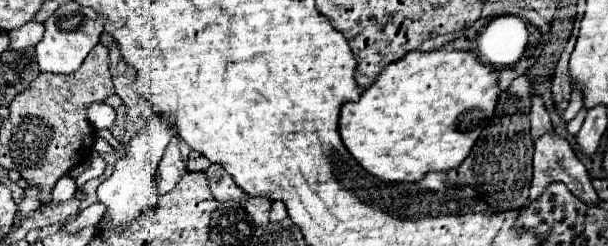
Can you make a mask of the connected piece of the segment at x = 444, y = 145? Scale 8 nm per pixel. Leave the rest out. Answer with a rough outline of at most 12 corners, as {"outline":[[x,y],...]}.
{"outline":[[409,52],[341,110],[345,148],[385,182],[459,166],[499,70]]}

